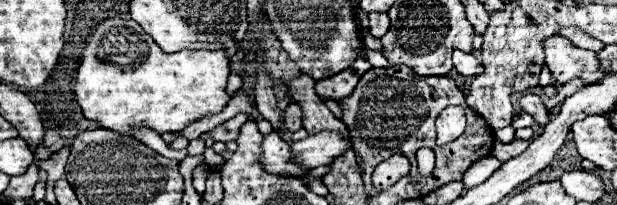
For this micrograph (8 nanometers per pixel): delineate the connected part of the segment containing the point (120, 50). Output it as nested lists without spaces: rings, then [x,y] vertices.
[[[110,18],[100,22],[82,54],[76,76],[76,100],[88,120],[120,134],[142,126],[164,132],[180,132],[188,124],[224,110],[230,100],[226,82],[230,56],[224,50],[180,50],[166,54],[134,22]]]

